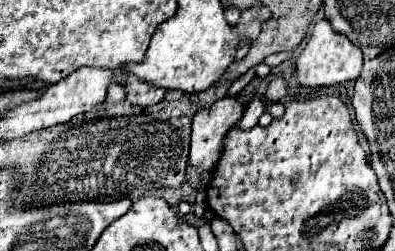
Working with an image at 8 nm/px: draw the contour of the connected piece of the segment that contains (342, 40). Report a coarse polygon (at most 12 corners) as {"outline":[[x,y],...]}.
{"outline":[[323,18],[297,58],[311,88],[357,80],[361,50]]}

